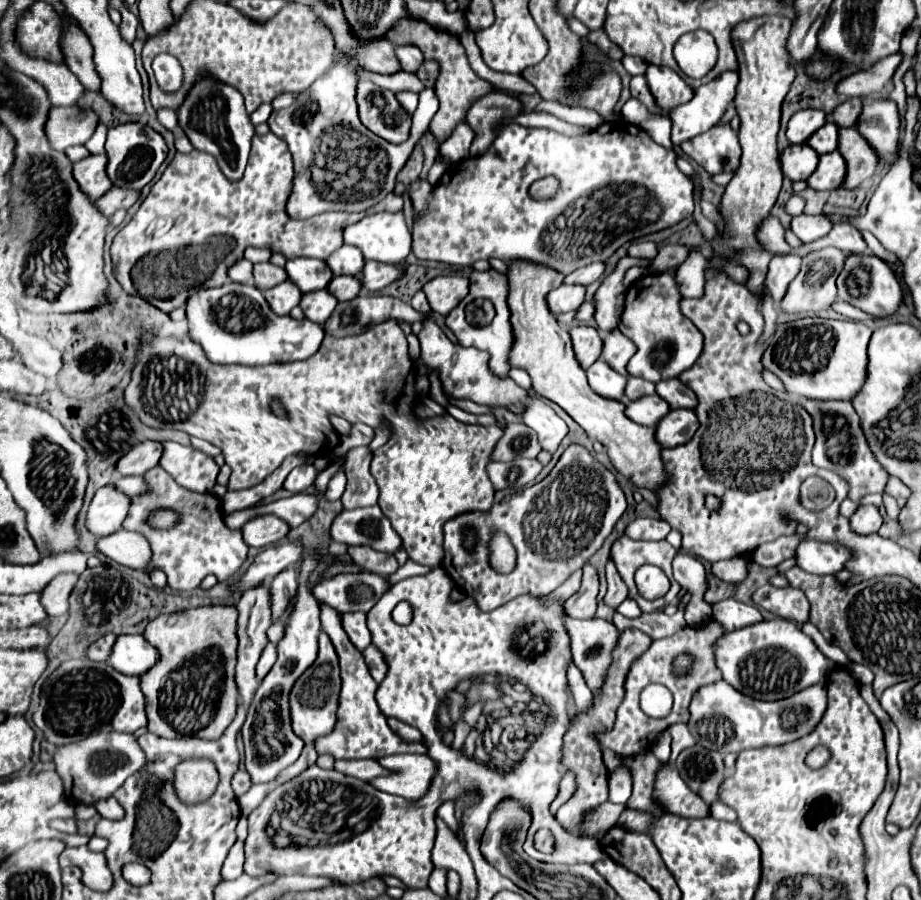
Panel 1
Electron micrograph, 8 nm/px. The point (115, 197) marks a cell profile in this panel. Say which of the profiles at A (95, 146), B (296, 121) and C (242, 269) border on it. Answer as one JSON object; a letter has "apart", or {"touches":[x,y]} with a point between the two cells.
{"A":"apart","B":"apart","C":"apart"}

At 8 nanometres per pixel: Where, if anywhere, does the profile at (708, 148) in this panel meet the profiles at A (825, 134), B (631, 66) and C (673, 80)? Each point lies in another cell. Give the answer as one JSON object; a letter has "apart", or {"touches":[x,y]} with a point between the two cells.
{"A":"apart","B":"apart","C":"apart"}

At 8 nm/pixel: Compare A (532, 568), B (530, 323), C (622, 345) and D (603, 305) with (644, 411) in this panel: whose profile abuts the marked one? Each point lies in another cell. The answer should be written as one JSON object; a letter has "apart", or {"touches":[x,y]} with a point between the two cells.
{"A":"apart","B":{"touches":[633,420]},"C":"apart","D":"apart"}

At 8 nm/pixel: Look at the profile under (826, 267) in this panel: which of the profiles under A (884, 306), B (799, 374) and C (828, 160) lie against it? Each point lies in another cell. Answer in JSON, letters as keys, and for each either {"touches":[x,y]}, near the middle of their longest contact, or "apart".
{"A":{"touches":[839,274]},"B":{"touches":[803,314]},"C":"apart"}

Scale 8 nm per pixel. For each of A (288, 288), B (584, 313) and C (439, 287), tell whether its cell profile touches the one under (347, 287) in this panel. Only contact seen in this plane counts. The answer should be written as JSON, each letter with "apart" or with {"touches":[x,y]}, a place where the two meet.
{"A":"apart","B":"apart","C":"apart"}

